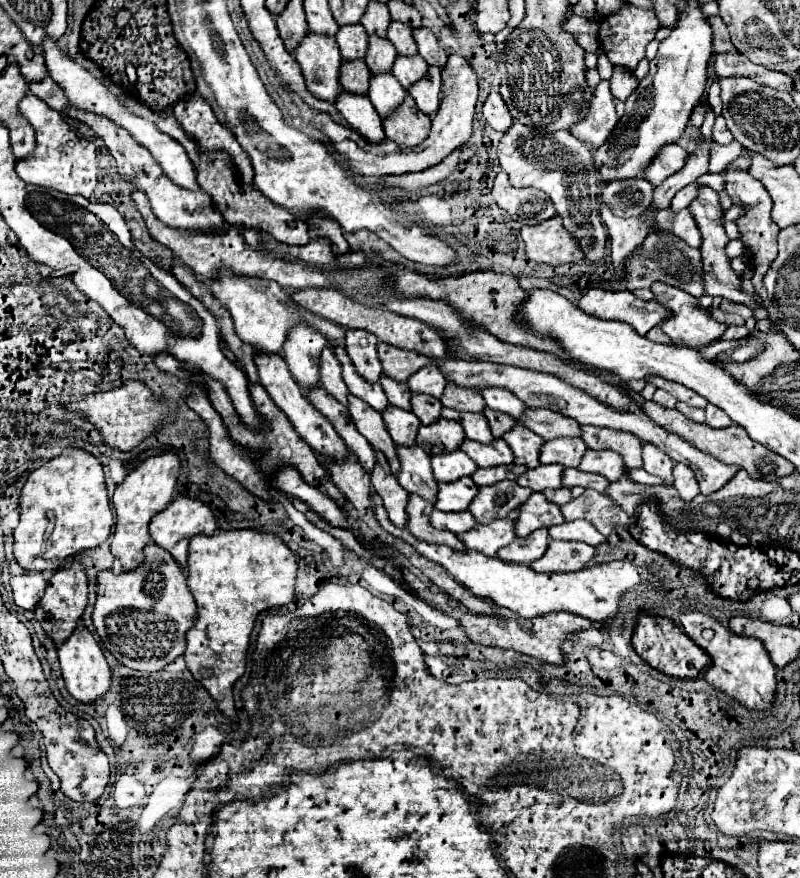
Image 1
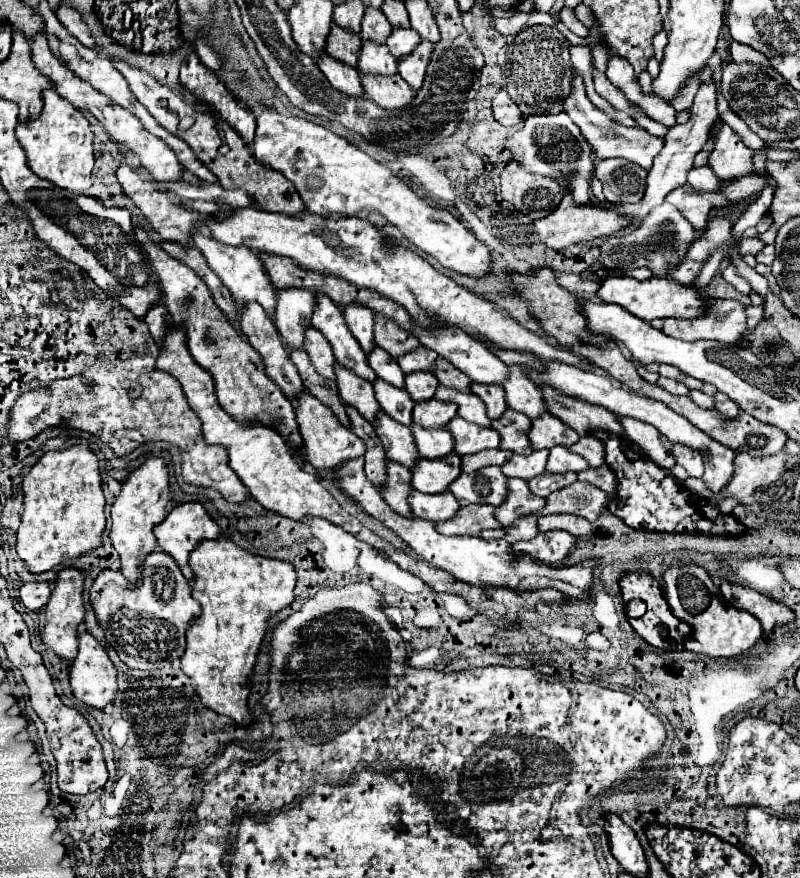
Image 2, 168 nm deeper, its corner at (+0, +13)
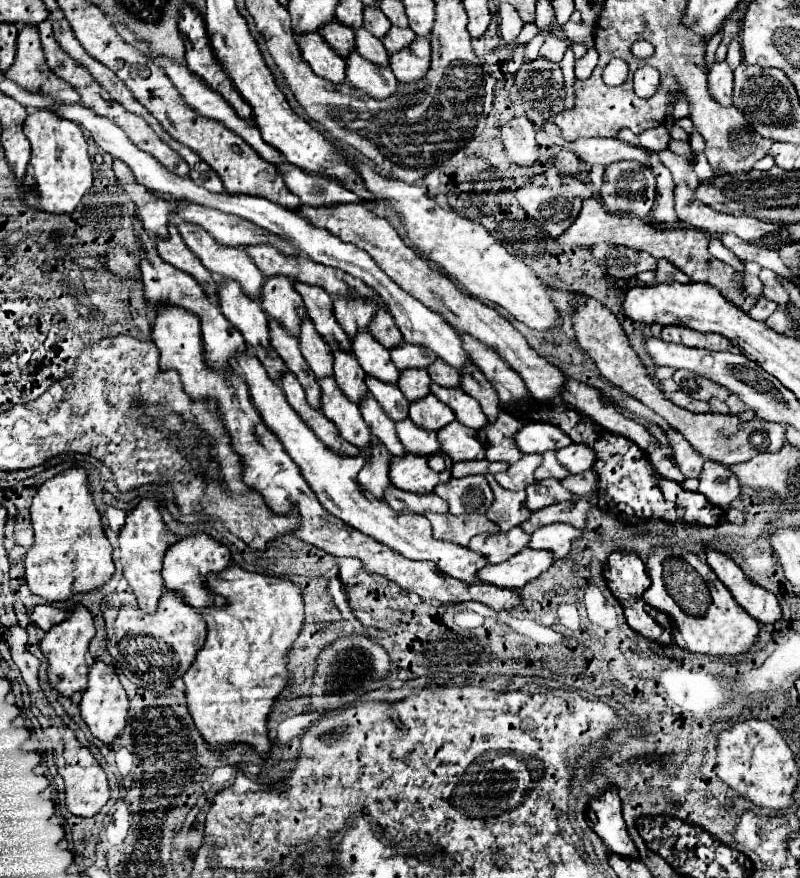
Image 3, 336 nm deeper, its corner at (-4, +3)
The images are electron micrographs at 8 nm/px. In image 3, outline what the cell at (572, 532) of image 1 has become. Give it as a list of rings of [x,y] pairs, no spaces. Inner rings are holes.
[[[546,525],[546,527],[540,527],[528,547],[530,549],[538,549],[538,551],[550,551],[554,555],[554,559],[564,559],[570,551],[570,543],[572,539],[580,537],[582,531],[580,529],[572,529],[572,525]]]

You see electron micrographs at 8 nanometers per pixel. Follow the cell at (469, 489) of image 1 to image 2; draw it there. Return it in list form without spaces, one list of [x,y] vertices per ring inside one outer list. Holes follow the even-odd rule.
[[[452,453],[444,459],[420,459],[420,463],[412,469],[412,487],[420,493],[444,493],[448,491],[452,479],[462,475],[460,455]]]

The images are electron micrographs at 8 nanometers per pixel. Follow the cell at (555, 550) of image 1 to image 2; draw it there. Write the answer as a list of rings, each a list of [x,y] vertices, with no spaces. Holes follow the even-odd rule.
[[[560,529],[560,531],[546,531],[542,535],[536,535],[536,539],[530,539],[530,541],[514,543],[512,549],[532,555],[532,559],[540,563],[560,565],[568,557],[574,543],[576,543],[576,537]]]

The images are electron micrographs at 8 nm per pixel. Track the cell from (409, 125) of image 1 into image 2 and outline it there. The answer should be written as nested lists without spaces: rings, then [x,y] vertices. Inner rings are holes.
[[[396,75],[396,79],[364,79],[362,77],[362,83],[364,83],[366,95],[376,105],[388,111],[408,107],[416,97],[412,87],[408,87],[408,83],[400,79],[400,75]]]

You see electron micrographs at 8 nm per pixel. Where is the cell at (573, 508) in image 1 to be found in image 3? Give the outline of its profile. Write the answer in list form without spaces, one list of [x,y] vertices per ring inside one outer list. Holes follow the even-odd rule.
[[[564,501],[560,505],[550,505],[546,509],[534,511],[530,519],[526,519],[520,527],[532,535],[536,529],[550,525],[550,523],[568,523],[576,529],[582,529],[586,525],[586,513],[590,511],[592,503],[588,501]]]

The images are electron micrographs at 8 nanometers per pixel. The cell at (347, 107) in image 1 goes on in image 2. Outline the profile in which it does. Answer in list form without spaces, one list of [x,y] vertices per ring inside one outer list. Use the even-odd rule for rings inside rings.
[[[324,55],[324,59],[320,59],[318,63],[320,71],[326,75],[326,79],[330,81],[330,85],[334,89],[338,89],[340,93],[348,95],[348,97],[364,97],[364,87],[360,81],[360,73],[328,55]]]

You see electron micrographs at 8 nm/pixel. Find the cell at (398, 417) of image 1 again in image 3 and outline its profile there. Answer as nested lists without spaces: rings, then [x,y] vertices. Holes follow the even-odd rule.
[[[366,375],[366,385],[390,419],[402,421],[408,417],[408,405],[410,403],[406,401],[406,397],[398,389],[398,385],[382,383],[380,379],[374,379],[372,375]]]

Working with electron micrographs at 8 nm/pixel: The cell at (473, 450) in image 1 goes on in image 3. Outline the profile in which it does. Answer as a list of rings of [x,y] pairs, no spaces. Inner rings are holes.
[[[452,421],[450,425],[444,425],[436,431],[440,449],[452,459],[452,461],[468,461],[468,459],[484,459],[484,447],[480,441],[476,441],[476,431]]]

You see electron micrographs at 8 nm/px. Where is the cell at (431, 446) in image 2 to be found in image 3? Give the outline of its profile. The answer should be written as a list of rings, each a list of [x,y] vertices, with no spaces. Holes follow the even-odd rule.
[[[410,419],[396,421],[396,433],[408,453],[416,453],[416,455],[426,457],[428,453],[440,451],[440,445],[436,441],[436,433],[414,425]]]

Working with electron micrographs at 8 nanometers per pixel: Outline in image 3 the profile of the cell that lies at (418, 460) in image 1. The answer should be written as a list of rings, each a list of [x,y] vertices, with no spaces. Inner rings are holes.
[[[368,393],[362,401],[360,401],[360,413],[364,417],[364,421],[368,423],[370,431],[374,435],[378,435],[378,439],[386,445],[386,449],[392,455],[404,455],[404,445],[400,445],[400,439],[396,437],[396,429],[394,429],[394,421],[382,411],[382,407],[378,405],[378,401]]]

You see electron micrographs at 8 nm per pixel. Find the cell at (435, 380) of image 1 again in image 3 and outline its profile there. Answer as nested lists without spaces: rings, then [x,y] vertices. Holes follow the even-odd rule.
[[[406,341],[390,349],[390,353],[392,353],[392,363],[398,367],[398,371],[412,367],[426,369],[432,361],[436,361],[436,353],[432,353],[432,349],[420,349],[416,345],[408,345]]]

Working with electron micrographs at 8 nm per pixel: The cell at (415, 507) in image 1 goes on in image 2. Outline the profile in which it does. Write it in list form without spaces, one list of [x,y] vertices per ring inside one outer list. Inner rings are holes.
[[[388,461],[388,487],[380,489],[386,503],[398,513],[406,517],[414,517],[408,497],[412,493],[412,471],[406,467],[400,467],[400,463]]]

